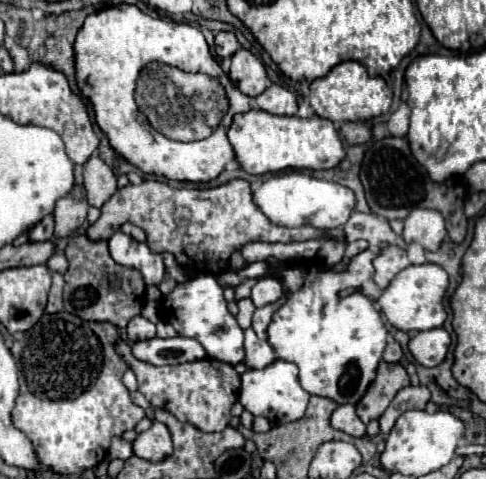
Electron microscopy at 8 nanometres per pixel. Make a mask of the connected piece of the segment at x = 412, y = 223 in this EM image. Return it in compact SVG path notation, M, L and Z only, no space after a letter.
M415 208L407 218L405 218L405 228L403 228L403 240L407 244L417 242L425 250L435 252L443 238L447 236L445 230L445 220L437 210L425 210L425 208Z

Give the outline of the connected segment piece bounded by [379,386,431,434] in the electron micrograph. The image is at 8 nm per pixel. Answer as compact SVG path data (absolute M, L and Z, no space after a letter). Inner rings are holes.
M407 386L401 388L401 392L397 392L397 396L391 400L389 408L381 414L379 418L379 426L383 434L389 434L395 420L407 412L407 410L425 410L425 404L429 402L431 392L427 386Z

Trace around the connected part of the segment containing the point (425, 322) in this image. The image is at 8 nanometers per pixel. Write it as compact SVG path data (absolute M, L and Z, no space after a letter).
M421 264L421 266L409 266L401 270L387 288L383 288L383 294L377 298L377 306L387 316L389 324L403 332L421 332L443 326L447 312L443 308L443 296L449 286L447 272L437 264Z

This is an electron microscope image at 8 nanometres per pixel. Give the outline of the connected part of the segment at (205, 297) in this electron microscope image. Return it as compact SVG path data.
M197 274L189 282L177 284L171 294L163 298L163 320L169 322L179 336L195 338L207 352L209 358L239 364L245 358L243 350L243 328L237 324L237 318L227 310L223 298L223 288L217 284L217 278L211 274Z

